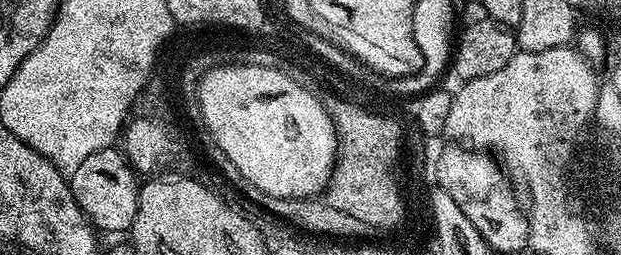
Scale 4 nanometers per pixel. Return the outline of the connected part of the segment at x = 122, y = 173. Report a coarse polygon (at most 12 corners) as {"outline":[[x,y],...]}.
{"outline":[[119,148],[82,159],[70,175],[97,230],[131,230],[138,177]]}

